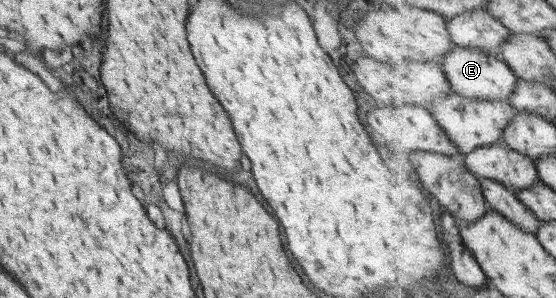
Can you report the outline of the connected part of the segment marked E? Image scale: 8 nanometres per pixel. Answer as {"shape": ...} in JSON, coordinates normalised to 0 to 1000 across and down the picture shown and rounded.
{"shape":[[[824,148],[802,191],[802,218],[797,228],[813,279],[815,305],[835,315],[836,326],[869,339],[915,336],[932,299],[937,268],[921,221],[897,195],[897,185],[872,178],[871,164],[851,164]]]}

